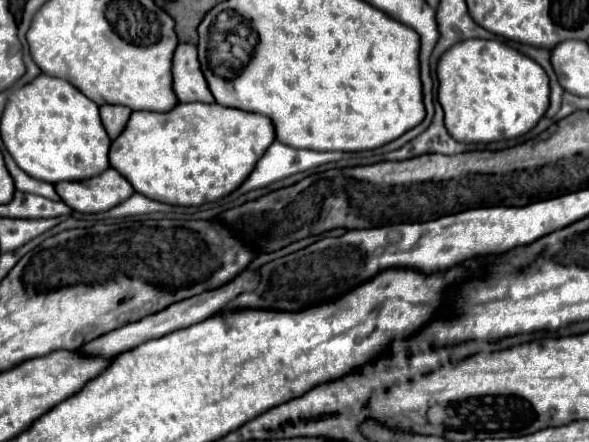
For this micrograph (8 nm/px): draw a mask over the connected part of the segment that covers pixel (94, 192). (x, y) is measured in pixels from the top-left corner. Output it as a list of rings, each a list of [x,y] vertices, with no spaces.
[[[108,168],[102,176],[94,176],[94,180],[56,184],[56,192],[72,210],[92,214],[122,204],[122,200],[128,200],[134,194],[134,188],[120,172]]]

